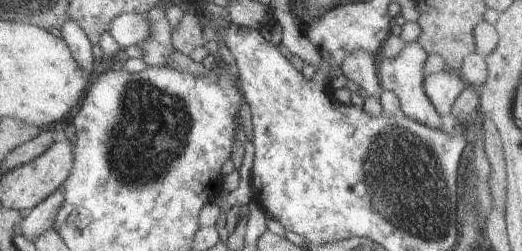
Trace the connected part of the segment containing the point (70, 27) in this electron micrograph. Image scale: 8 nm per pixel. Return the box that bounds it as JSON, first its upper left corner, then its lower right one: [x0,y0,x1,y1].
[62,19,93,72]

